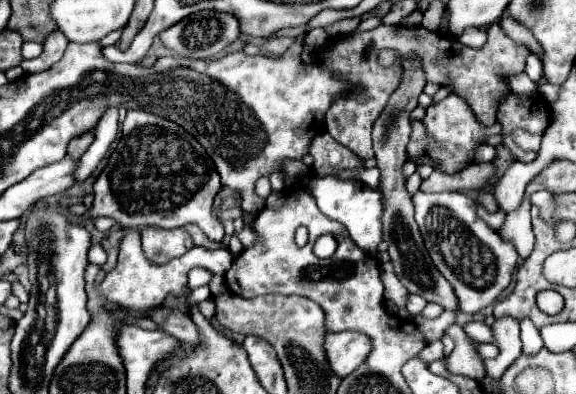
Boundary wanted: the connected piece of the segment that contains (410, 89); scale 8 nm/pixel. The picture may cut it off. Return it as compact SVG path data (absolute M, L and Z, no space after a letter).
M403 60L403 80L397 86L383 112L373 124L373 146L375 146L375 158L377 168L381 172L381 196L383 196L383 240L389 244L389 258L395 266L395 274L401 282L411 282L411 294L423 296L427 302L435 302L443 306L445 310L457 310L457 296L453 286L439 274L439 270L433 266L431 258L427 256L423 238L419 234L417 222L413 220L413 202L405 188L405 176L403 176L403 164L407 160L407 142L411 134L411 112L417 108L417 98L423 92L425 86L425 72L423 64L417 60Z

